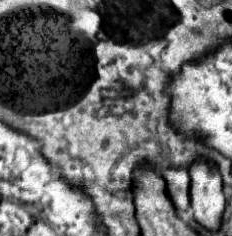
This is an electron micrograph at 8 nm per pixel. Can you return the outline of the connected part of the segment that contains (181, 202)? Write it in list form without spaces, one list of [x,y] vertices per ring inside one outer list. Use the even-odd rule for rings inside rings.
[[[173,166],[163,170],[163,178],[167,180],[167,192],[173,202],[173,206],[179,212],[185,212],[189,208],[189,172],[187,168]]]

